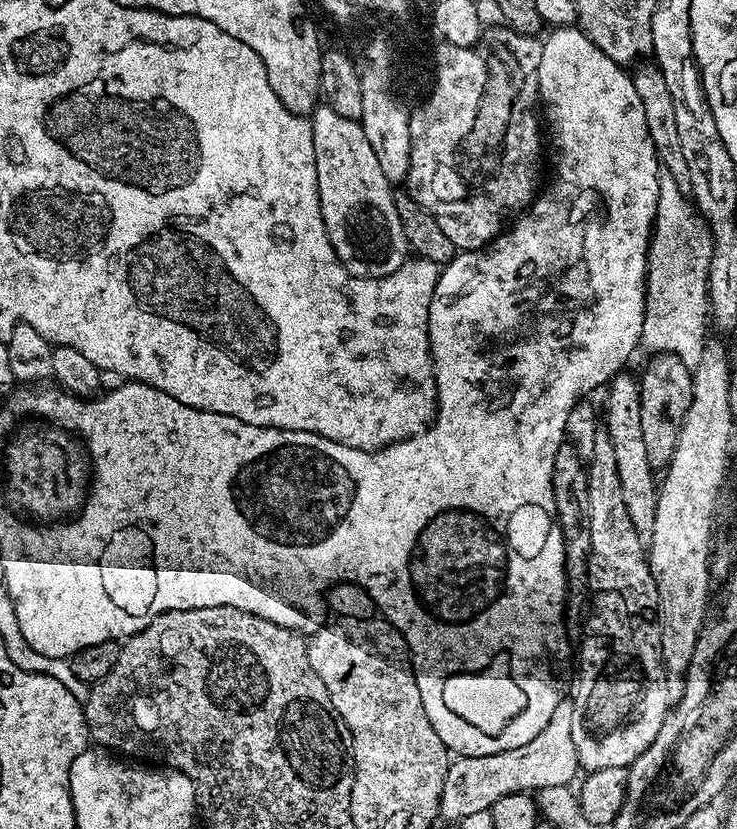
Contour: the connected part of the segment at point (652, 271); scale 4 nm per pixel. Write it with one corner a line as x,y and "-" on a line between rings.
668,173
659,176
659,194
656,203
656,215
652,223
651,239
647,251
647,276
644,303
643,332
641,347
650,349
654,354
677,356
684,365
693,370
708,340
708,274
713,254
713,236
709,223
698,218
691,210
680,189

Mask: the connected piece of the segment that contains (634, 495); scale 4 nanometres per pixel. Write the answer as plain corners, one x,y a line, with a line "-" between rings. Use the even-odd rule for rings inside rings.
621,370
612,377
606,391
608,391
608,423
606,423
606,429
613,442
625,508
636,526
642,526
642,524
648,526
651,525
655,516
657,489
654,484
652,486
652,475
654,474
648,463
646,442
642,438
640,386
637,377
632,377
628,370

